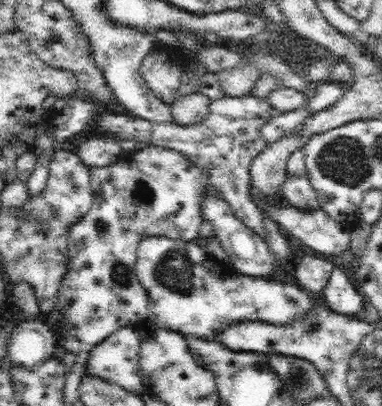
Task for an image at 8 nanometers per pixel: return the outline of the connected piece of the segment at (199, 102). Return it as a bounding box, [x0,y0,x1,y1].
[171,92,210,125]

